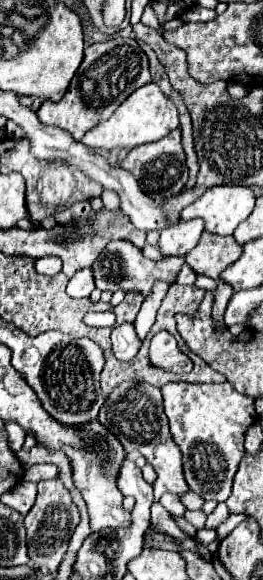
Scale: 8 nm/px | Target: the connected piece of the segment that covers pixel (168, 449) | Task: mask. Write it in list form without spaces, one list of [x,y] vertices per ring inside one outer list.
[[[137,380],[121,382],[111,392],[111,396],[107,396],[97,418],[99,418],[99,422],[103,422],[103,426],[107,426],[109,432],[113,432],[121,440],[123,448],[141,452],[147,458],[147,462],[155,468],[155,472],[157,472],[157,480],[153,484],[155,500],[159,500],[165,492],[171,492],[177,496],[189,492],[189,486],[183,478],[181,450],[169,434],[169,422],[163,412],[163,400],[161,400],[159,388],[155,388],[147,382],[137,382]]]

